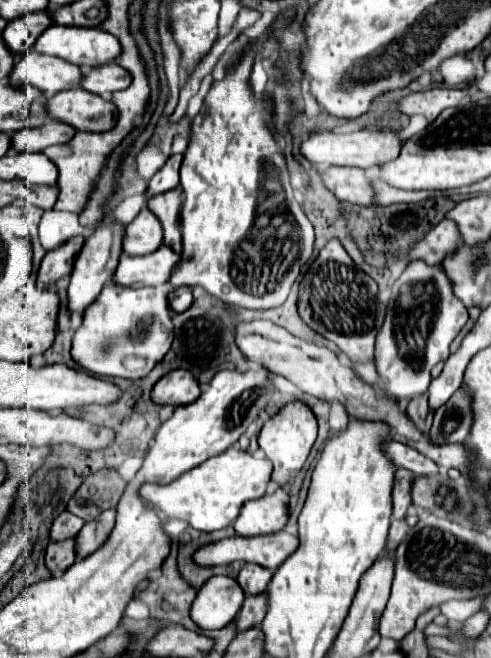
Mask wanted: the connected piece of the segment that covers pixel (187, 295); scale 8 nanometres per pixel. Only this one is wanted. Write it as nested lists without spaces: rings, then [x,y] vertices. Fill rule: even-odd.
[[[180,287],[176,291],[172,291],[168,295],[168,303],[170,303],[170,309],[174,313],[180,313],[180,311],[186,311],[190,305],[192,305],[192,289],[190,287]]]

